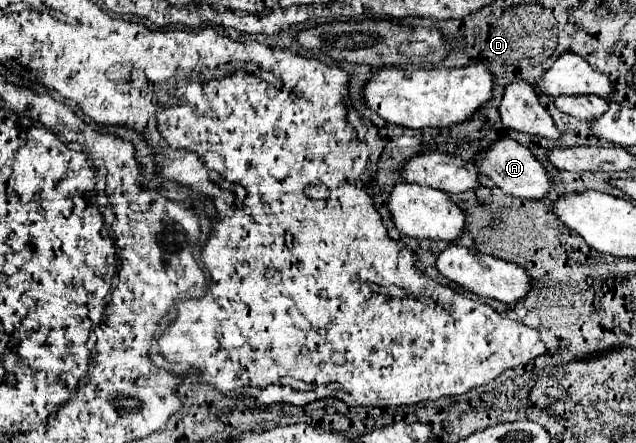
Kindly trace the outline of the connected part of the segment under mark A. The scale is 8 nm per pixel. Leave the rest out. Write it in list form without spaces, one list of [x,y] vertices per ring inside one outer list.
[[[500,139],[498,143],[494,143],[488,151],[484,153],[478,153],[476,157],[476,167],[480,171],[480,175],[488,175],[496,181],[496,185],[504,191],[504,193],[510,193],[510,195],[516,195],[516,197],[522,197],[522,199],[534,199],[534,201],[540,201],[548,195],[550,187],[552,187],[552,179],[548,177],[548,171],[544,169],[544,165],[534,157],[534,153],[512,141],[512,139]]]

